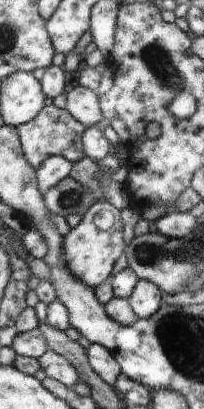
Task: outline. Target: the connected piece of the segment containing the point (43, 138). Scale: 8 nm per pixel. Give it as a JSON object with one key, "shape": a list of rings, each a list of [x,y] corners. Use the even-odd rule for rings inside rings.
{"shape":[[[54,104],[43,106],[37,117],[16,127],[19,132],[24,155],[36,169],[52,156],[61,156],[73,164],[84,158],[83,135],[87,132],[85,124],[76,120],[65,108],[57,108]]]}

